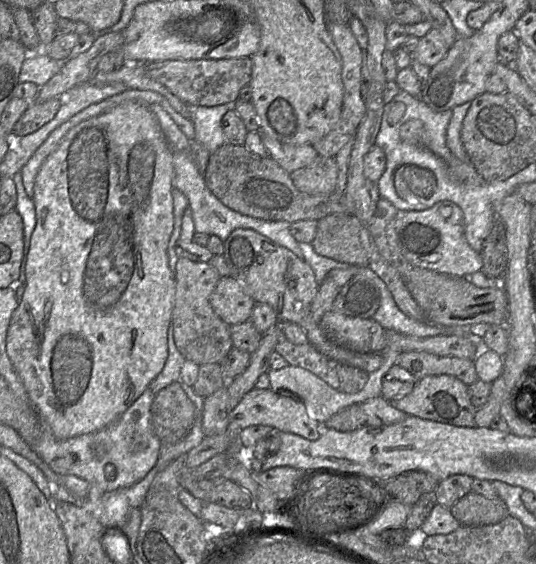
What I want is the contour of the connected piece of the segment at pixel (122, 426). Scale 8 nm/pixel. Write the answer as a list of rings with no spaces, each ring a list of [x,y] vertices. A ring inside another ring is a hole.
[[[147,388],[139,398],[114,422],[105,428],[69,439],[58,439],[54,436],[45,420],[40,420],[40,436],[34,443],[30,443],[36,454],[58,475],[75,475],[85,479],[90,484],[98,485],[104,492],[130,487],[142,480],[156,465],[159,457],[161,441],[155,434],[151,420],[151,406],[155,394]],[[107,464],[116,467],[116,476],[108,480],[104,468]]]

